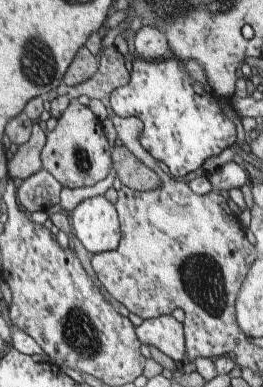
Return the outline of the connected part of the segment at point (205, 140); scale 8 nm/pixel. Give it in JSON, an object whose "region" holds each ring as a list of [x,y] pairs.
{"region":[[[171,57],[167,60],[143,60],[138,58],[132,60],[130,79],[125,86],[113,90],[110,96],[111,108],[114,113],[139,118],[143,122],[141,132],[141,146],[159,162],[163,162],[175,178],[183,178],[189,172],[201,168],[205,160],[211,156],[217,156],[225,148],[233,147],[236,144],[235,124],[224,112],[218,103],[222,99],[215,92],[200,95],[194,91],[193,82],[189,74],[184,71],[182,63],[177,58]]]}

